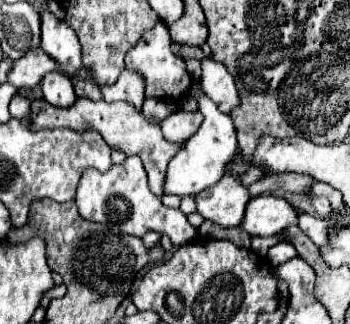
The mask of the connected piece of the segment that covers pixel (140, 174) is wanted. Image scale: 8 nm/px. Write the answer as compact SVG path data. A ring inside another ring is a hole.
M128 156L122 164L114 164L106 172L100 172L94 168L84 170L80 184L78 184L78 192L76 192L76 206L82 214L82 218L86 218L90 222L106 224L106 204L110 198L124 198L128 202L128 220L122 224L124 234L142 238L148 232L158 232L160 236L168 236L172 240L172 244L176 244L176 246L188 244L196 234L196 228L190 226L190 222L186 220L186 216L180 210L166 208L162 204L162 200L150 192L148 182L146 182L146 172L144 172L144 166L138 156Z

